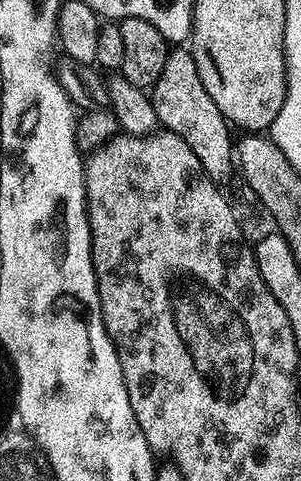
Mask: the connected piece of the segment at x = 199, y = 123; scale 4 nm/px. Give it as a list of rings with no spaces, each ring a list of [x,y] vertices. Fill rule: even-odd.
[[[172,48],[168,51],[166,68],[162,76],[150,87],[150,97],[154,104],[156,121],[167,133],[177,134],[186,144],[190,144],[190,152],[198,156],[198,164],[218,184],[228,182],[238,170],[234,153],[234,137],[230,124],[218,112],[218,104],[210,100],[210,92],[202,85],[202,76],[198,76],[198,64],[194,64],[192,51],[188,48]]]

